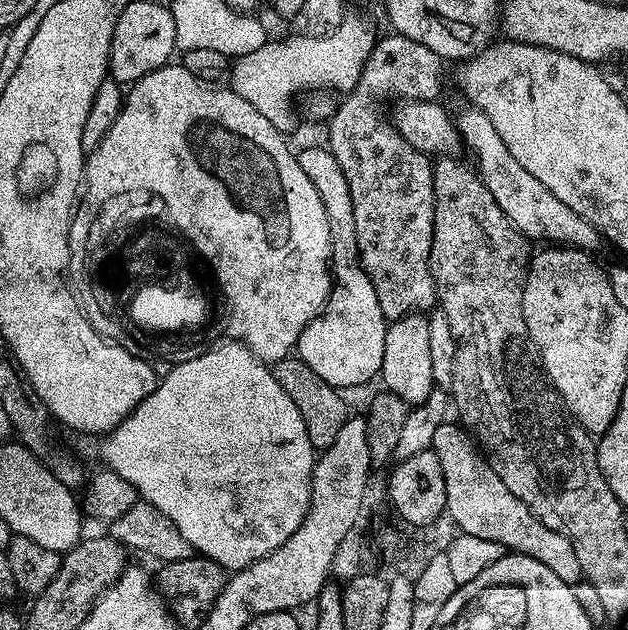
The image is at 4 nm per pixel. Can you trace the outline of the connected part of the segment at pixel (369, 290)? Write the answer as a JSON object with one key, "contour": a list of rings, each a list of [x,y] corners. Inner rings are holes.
{"contour":[[[323,144],[307,146],[303,151],[300,149],[297,157],[305,176],[309,176],[313,188],[317,188],[317,196],[321,196],[325,216],[329,218],[333,279],[331,295],[319,317],[301,332],[297,356],[329,385],[359,388],[362,382],[382,371],[389,322],[381,312],[381,304],[377,304],[377,292],[373,292],[373,284],[359,260],[357,226],[353,224],[352,200],[341,164],[337,164],[330,149]]]}

